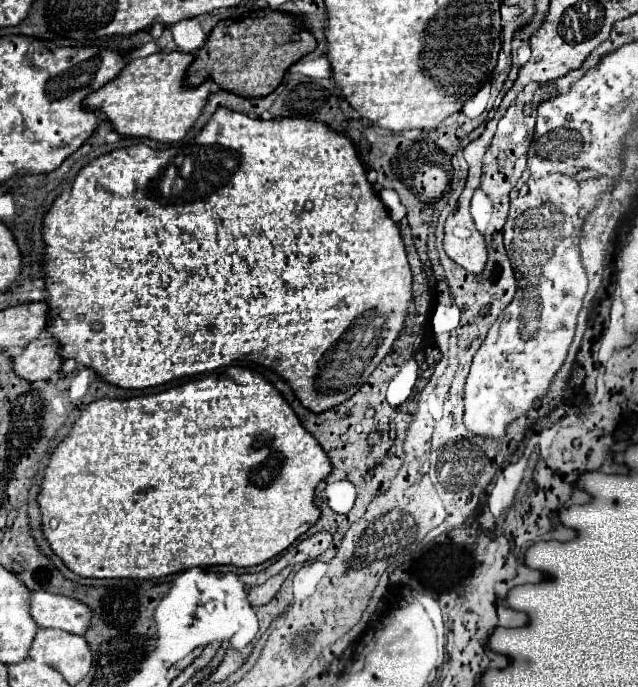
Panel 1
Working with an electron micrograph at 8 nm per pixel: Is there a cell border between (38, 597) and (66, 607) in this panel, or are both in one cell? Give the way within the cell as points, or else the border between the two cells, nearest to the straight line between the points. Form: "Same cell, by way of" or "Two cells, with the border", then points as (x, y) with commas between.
Same cell, by way of (53, 601)

